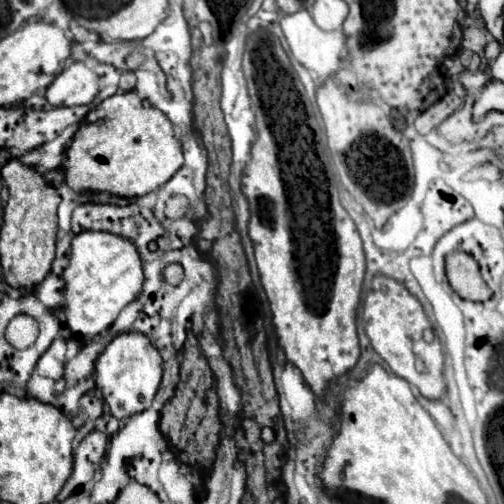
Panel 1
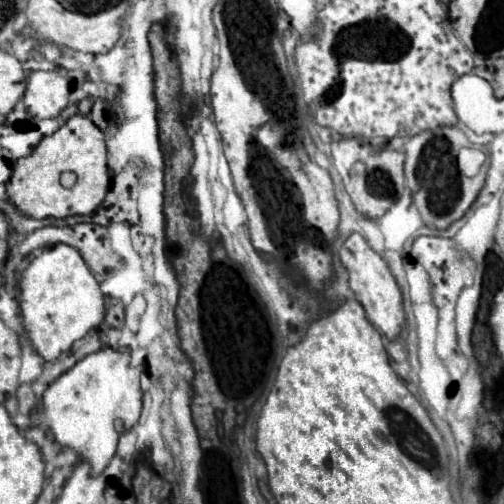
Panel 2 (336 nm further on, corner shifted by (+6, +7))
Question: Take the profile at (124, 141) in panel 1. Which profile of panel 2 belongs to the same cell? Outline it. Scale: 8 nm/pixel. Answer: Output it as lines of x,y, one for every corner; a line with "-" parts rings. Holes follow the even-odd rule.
71,117
53,135
43,137
31,155
17,159
5,189
7,199
25,217
65,219
71,215
89,215
109,193
109,167
103,133
93,125
89,117
-
65,171
73,171
77,175
77,183
69,189
59,183
59,175

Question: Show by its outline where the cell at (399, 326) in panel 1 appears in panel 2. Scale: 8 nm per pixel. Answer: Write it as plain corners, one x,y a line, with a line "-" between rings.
351,233
345,239
345,243
339,249
339,259
349,273
349,287
353,289
355,299
363,305
367,319
379,333
383,333
389,341
393,341
401,333
405,315
403,315
403,297
399,285
395,283
395,277
391,275
387,263
379,257
379,253
375,253
367,245
367,241
359,233

